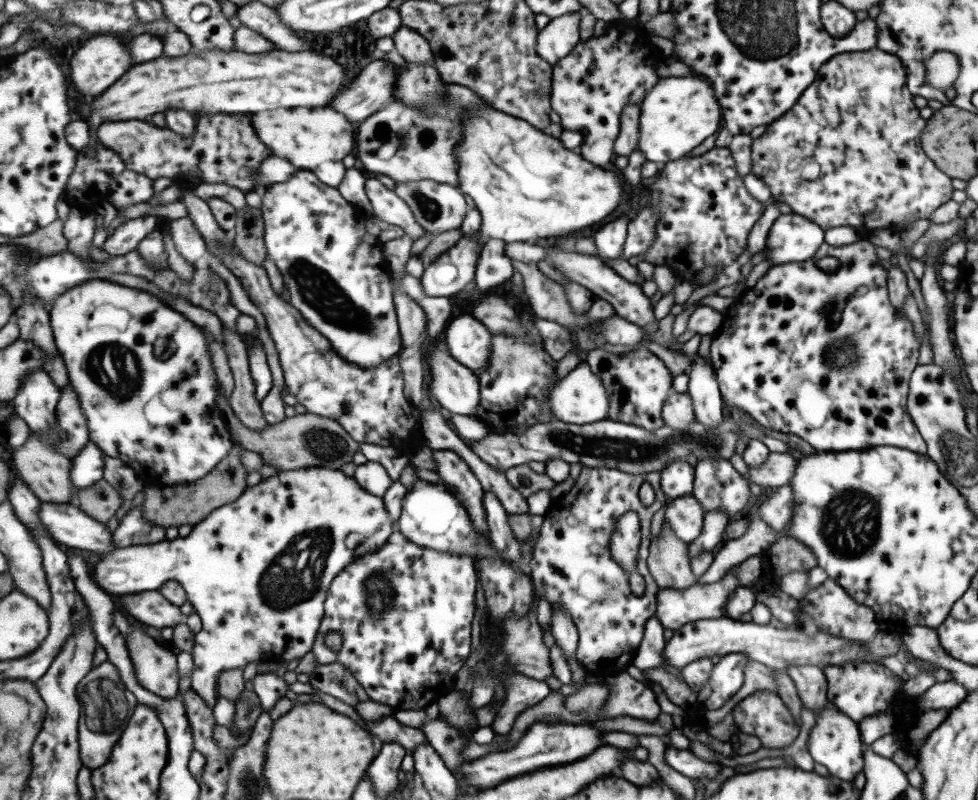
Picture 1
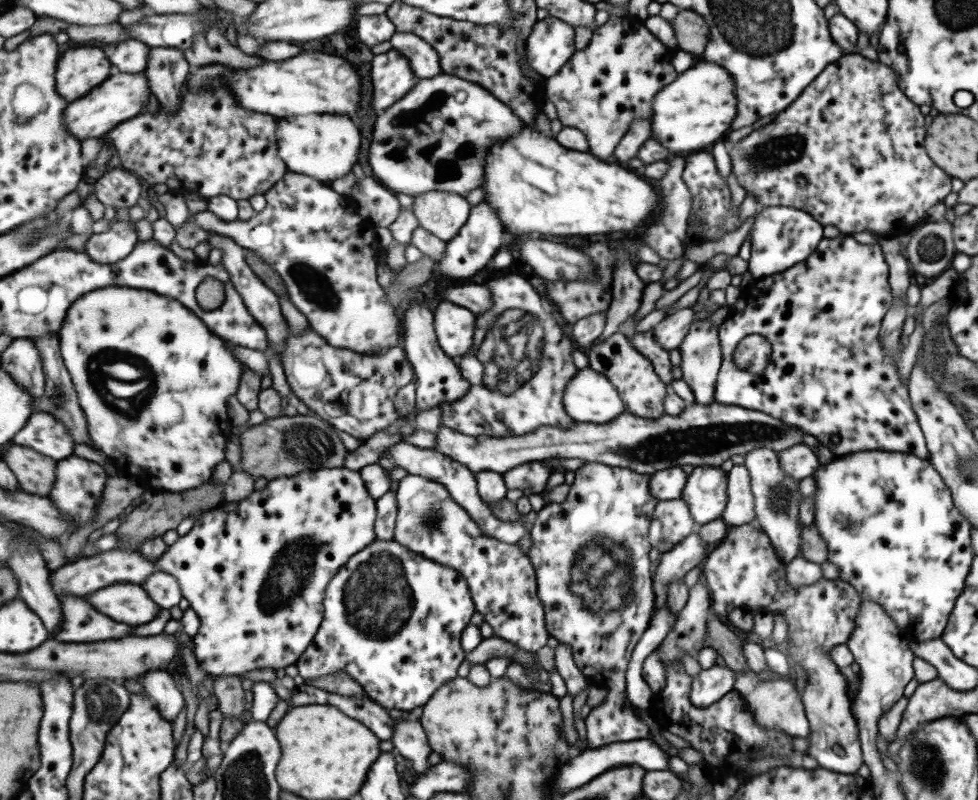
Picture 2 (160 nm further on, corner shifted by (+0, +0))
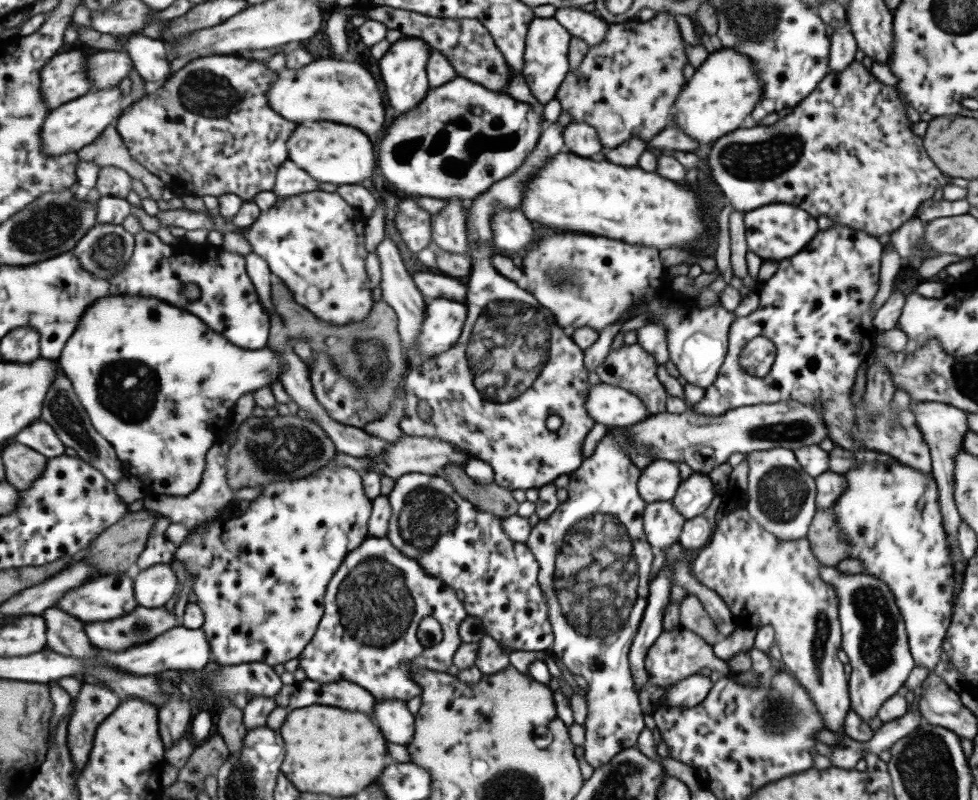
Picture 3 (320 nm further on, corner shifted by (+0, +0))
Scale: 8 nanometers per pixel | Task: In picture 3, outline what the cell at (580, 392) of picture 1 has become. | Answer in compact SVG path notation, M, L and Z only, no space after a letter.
M603 382L588 385L584 402L587 414L605 426L633 426L648 417L645 405L627 390Z

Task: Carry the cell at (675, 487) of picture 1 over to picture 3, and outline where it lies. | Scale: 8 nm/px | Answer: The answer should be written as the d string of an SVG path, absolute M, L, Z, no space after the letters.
M655 459L641 470L636 482L637 493L646 503L670 501L681 481L677 464Z

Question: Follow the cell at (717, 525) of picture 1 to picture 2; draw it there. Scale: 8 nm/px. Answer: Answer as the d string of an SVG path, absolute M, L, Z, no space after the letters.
M692 531L673 548L660 553L658 564L651 575L655 609L666 604L667 585L700 565L710 548L696 532Z

